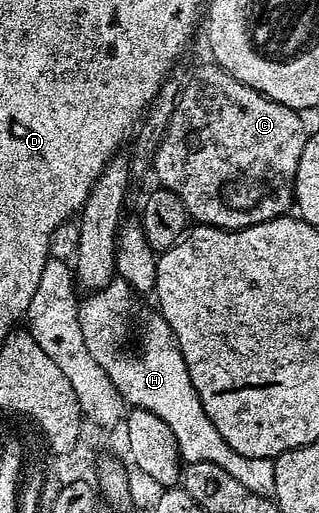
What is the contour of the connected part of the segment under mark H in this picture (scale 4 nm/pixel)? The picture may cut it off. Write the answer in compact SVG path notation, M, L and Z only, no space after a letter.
M93 291L80 298L76 307L79 331L83 333L88 351L95 363L103 367L111 382L118 388L125 403L134 409L159 415L175 435L175 443L185 463L215 463L227 471L243 487L251 487L261 497L272 497L275 491L275 467L267 457L244 457L235 452L215 431L215 423L207 419L203 403L191 383L187 363L179 351L179 343L160 311L145 313L137 325L137 349L129 346L129 321L121 306L121 297L114 291Z

